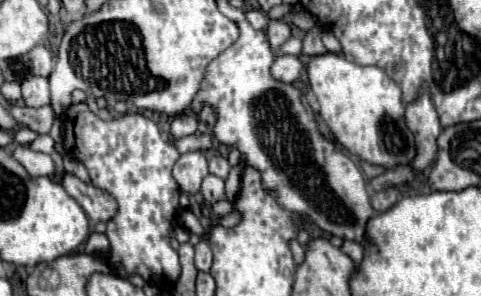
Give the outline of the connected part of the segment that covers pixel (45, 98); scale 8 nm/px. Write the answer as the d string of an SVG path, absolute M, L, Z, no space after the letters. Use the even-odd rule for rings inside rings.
M32 76L22 82L22 100L26 106L46 106L50 104L50 86L46 78Z

